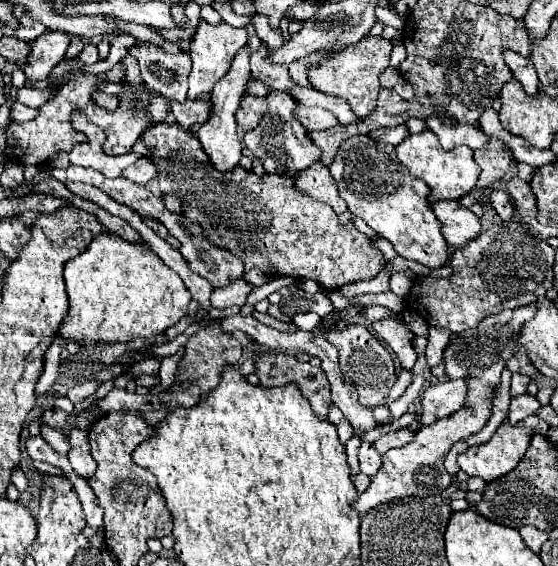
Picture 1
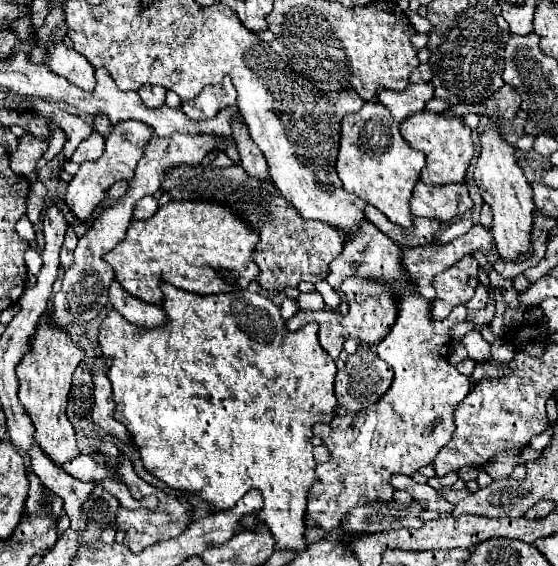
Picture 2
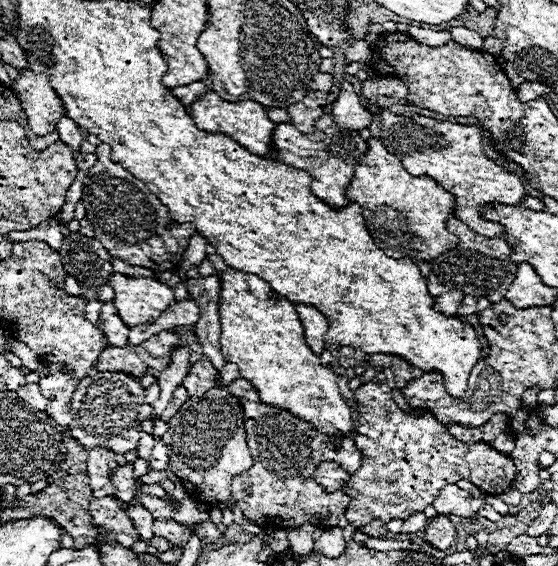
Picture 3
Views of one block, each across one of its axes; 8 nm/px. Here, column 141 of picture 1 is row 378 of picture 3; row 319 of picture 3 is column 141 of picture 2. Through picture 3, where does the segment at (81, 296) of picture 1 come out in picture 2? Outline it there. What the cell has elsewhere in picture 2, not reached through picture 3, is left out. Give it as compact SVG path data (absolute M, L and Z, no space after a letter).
M170 200L168 204L160 206L152 218L132 220L126 238L114 250L110 250L104 260L114 268L116 280L122 284L124 290L144 302L160 304L162 300L156 300L156 282L160 278L194 294L246 290L248 284L254 282L258 276L258 264L252 258L256 244L256 230L252 230L252 226L246 224L242 214L238 214L232 206L218 204L214 200Z

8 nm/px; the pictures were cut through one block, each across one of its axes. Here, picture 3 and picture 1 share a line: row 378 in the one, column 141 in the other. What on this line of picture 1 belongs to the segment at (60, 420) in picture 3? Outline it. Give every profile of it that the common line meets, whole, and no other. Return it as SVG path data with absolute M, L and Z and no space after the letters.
M136 40L128 54L134 56L140 64L140 76L150 86L150 90L158 94L166 94L166 98L184 102L188 92L188 74L190 74L190 54L178 52L170 54L158 44Z

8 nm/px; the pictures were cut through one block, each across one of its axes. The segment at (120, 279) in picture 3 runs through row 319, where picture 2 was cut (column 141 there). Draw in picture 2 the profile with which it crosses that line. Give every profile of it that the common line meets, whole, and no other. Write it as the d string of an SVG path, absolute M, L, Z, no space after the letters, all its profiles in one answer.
M124 120L114 126L114 132L106 138L106 150L98 160L92 162L82 162L78 174L72 178L72 182L66 188L64 200L70 206L70 210L80 218L86 220L94 208L106 198L106 188L110 188L118 180L130 180L134 174L134 168L138 160L142 158L142 150L146 142L154 136L154 130L146 126L144 122L138 120Z

